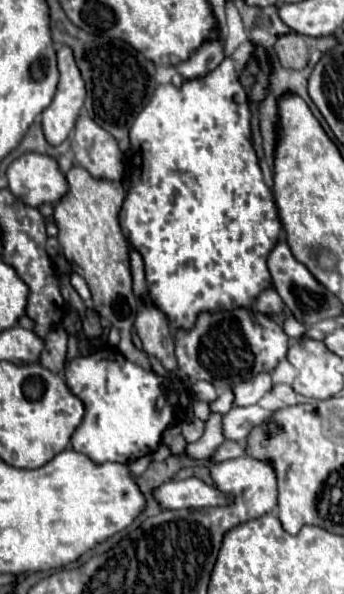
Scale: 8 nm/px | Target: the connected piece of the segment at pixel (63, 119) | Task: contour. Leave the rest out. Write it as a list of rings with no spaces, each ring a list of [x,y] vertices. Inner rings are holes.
[[[68,45],[58,49],[58,71],[60,83],[56,95],[42,113],[42,129],[50,145],[60,145],[70,135],[86,99],[86,85]]]

